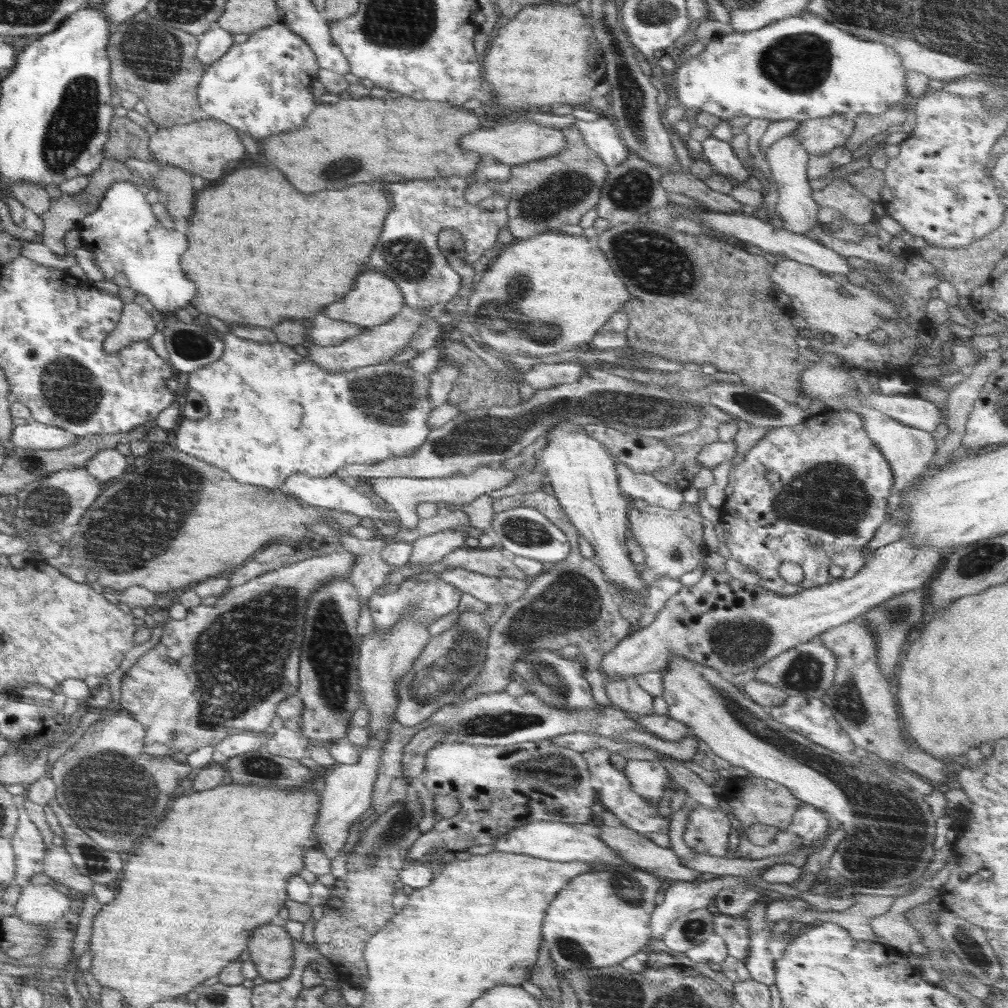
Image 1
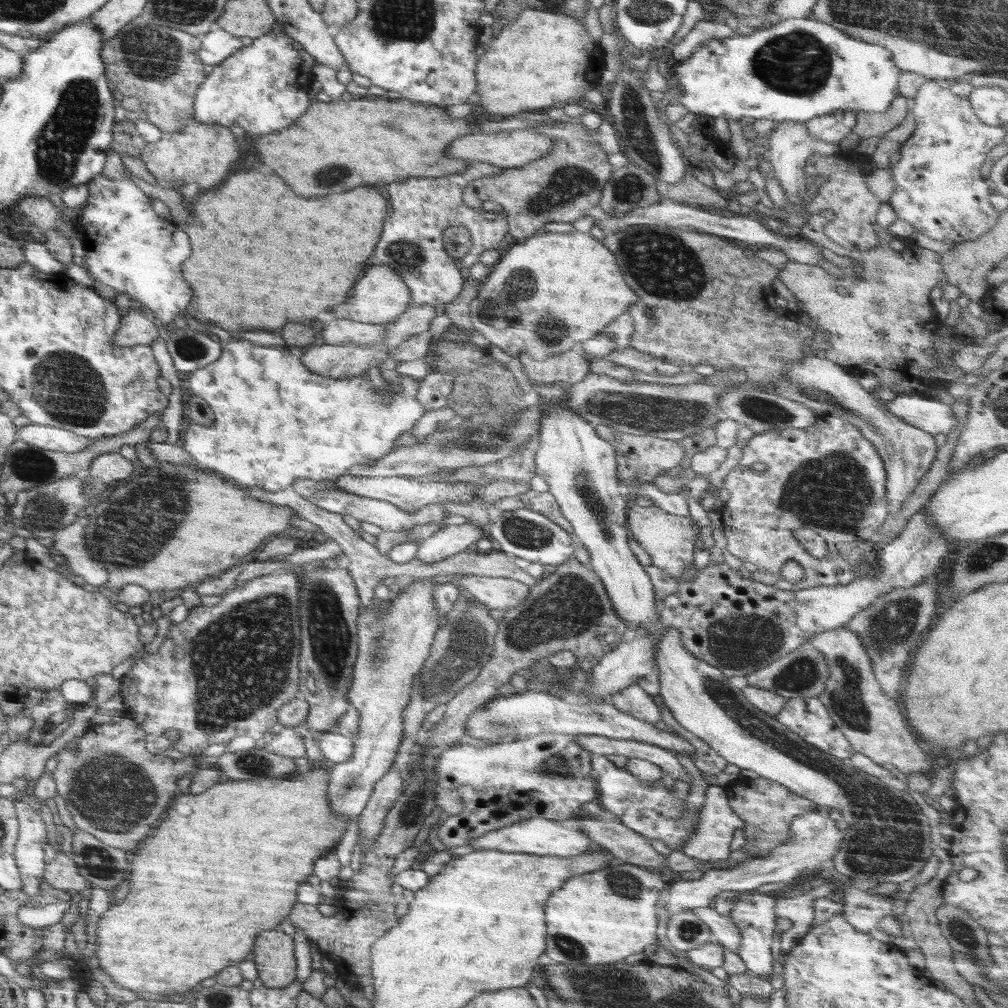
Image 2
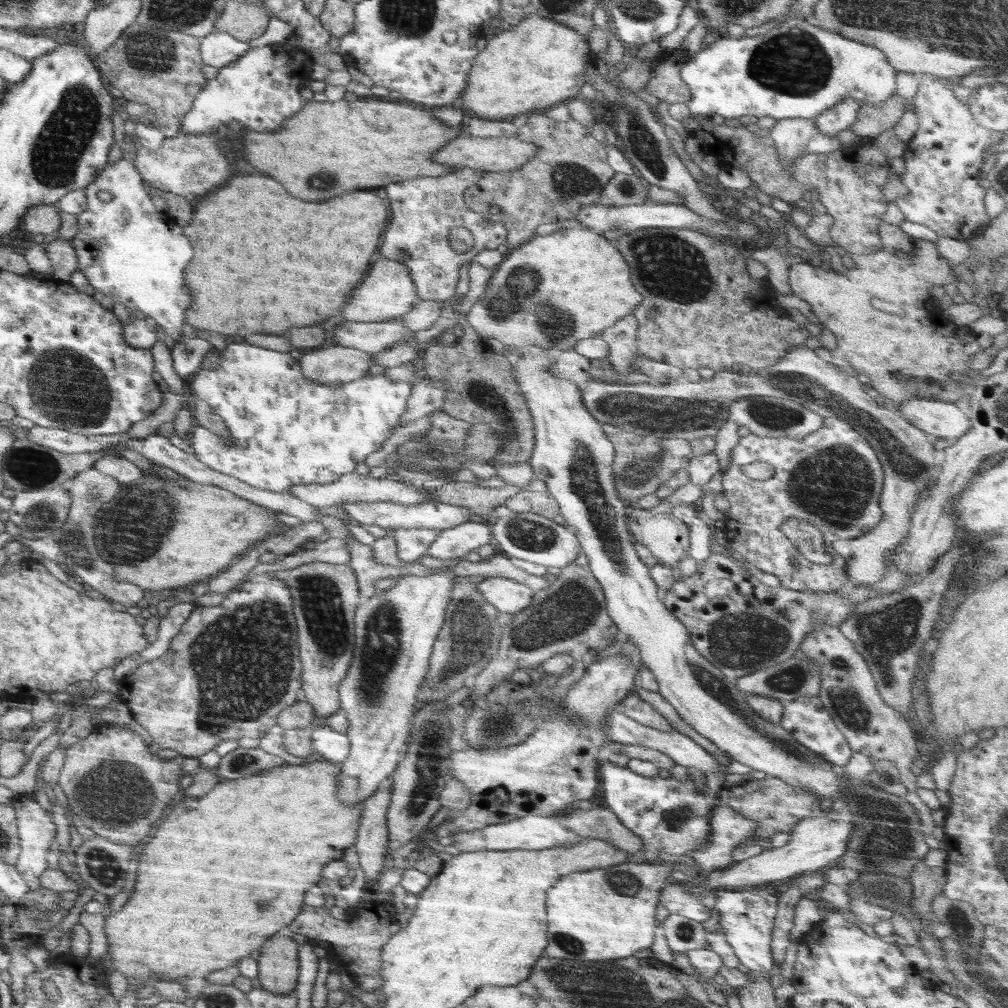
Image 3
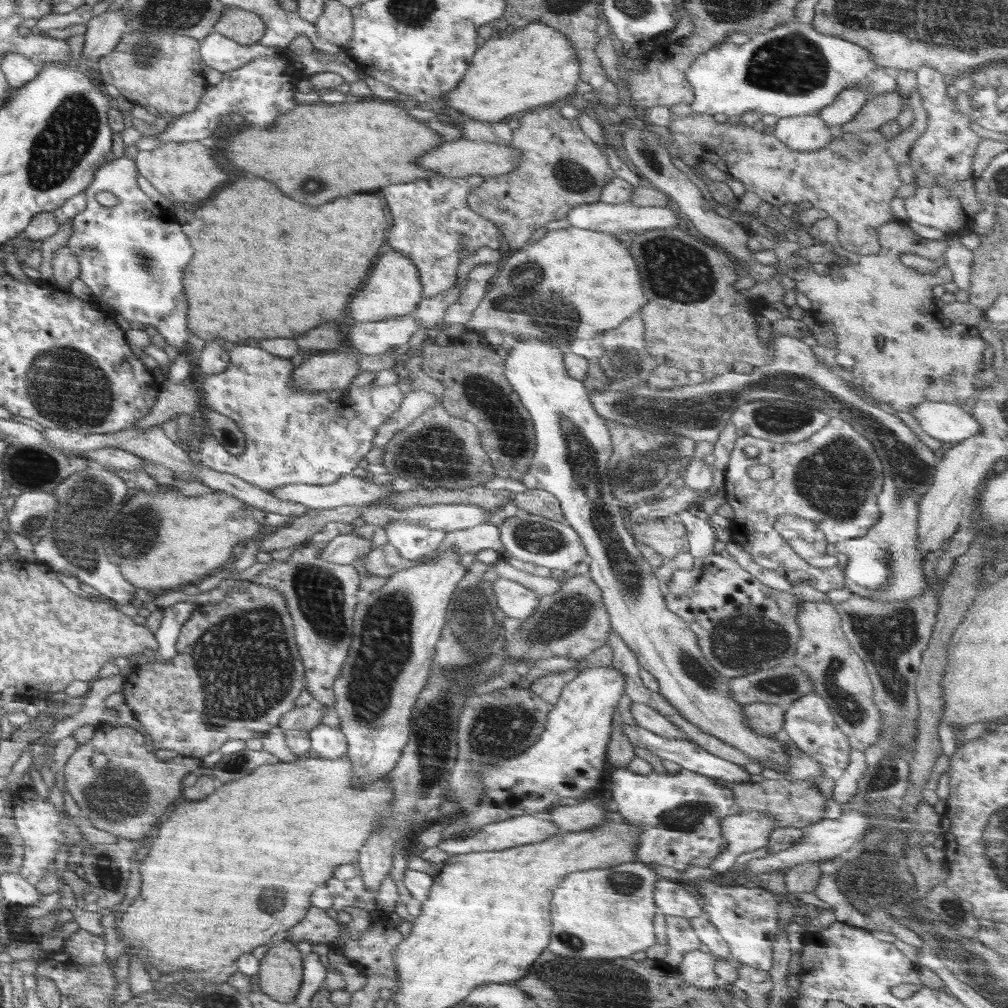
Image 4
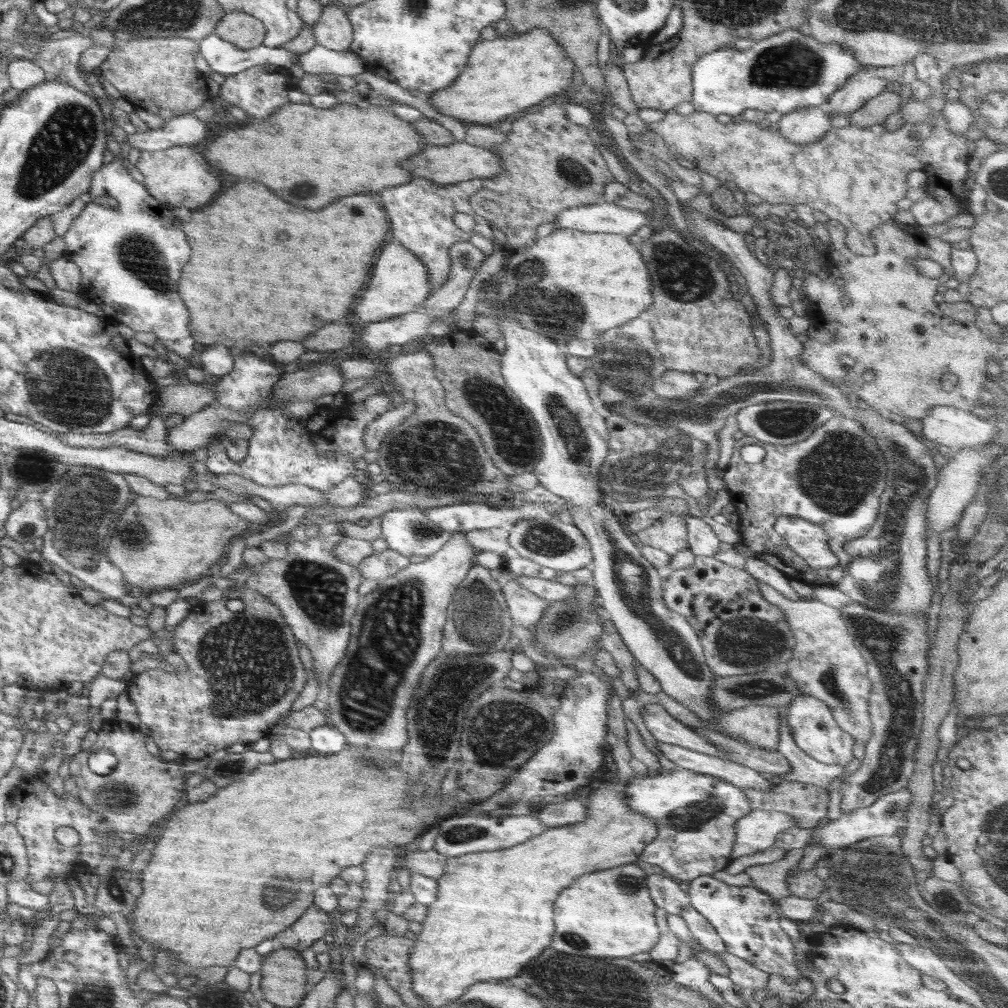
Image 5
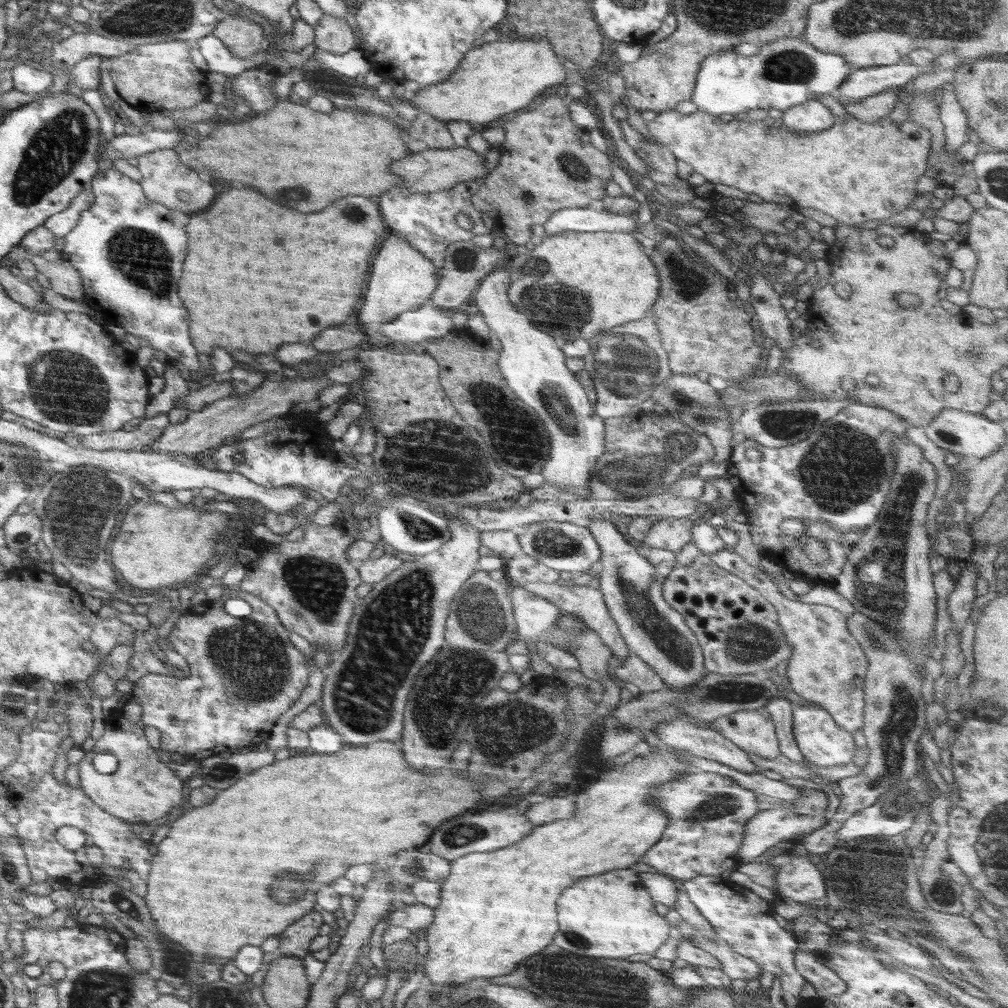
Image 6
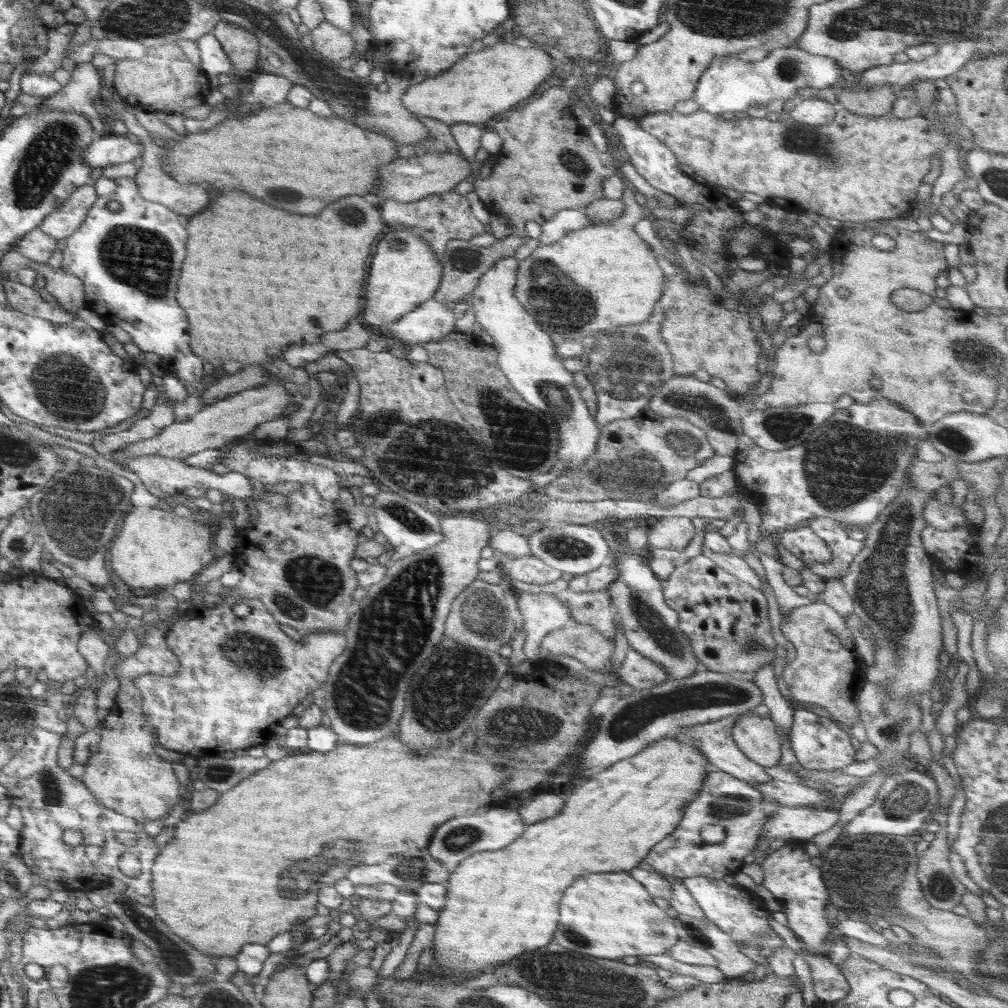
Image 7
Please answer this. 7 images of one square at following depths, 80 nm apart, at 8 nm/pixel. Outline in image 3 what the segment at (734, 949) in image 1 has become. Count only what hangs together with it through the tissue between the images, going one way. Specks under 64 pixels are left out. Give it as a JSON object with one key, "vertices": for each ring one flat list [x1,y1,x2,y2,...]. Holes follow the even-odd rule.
{"vertices":[[671,880,659,890,658,902,670,915,679,914,701,923,708,920,712,914,702,902]]}

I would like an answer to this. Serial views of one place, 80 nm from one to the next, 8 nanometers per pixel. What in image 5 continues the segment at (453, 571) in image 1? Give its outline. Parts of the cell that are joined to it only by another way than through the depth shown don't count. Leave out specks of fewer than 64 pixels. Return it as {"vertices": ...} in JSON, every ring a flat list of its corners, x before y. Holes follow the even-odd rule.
{"vertices":[[512,578,502,580,502,596,511,622,526,630,535,630,545,610,550,607,550,603,544,598,536,596]]}

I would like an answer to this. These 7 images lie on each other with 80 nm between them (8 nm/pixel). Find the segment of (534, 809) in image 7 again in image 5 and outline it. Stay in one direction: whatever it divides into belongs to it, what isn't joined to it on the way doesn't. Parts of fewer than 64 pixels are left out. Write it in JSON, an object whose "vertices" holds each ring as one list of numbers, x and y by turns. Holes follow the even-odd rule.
{"vertices":[[572,796,566,797,565,802,544,804,536,811,535,817,548,827,574,826,578,821,584,820,587,815,584,800]]}

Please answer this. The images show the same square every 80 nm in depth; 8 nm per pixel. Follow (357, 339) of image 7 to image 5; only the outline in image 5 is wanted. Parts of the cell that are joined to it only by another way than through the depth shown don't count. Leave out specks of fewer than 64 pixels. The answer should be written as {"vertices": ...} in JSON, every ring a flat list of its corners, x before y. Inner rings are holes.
{"vertices":[[346,320,344,324,326,324,324,328,320,328,318,332,308,336,304,340,304,346,320,353,349,348,358,335,350,326,350,320]]}

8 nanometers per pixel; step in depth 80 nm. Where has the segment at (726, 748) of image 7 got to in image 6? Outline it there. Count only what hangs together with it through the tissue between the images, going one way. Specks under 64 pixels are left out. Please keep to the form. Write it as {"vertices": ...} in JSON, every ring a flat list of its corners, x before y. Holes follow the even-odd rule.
{"vertices":[[678,718,661,722,661,724,653,730,653,734,655,734,660,741,673,749,686,751,694,756,731,766,740,772,757,772,756,765,749,761,749,756,738,745,733,744,728,738,724,738,722,734,719,734,714,727,707,727,702,724,695,725,694,723,681,721]]}

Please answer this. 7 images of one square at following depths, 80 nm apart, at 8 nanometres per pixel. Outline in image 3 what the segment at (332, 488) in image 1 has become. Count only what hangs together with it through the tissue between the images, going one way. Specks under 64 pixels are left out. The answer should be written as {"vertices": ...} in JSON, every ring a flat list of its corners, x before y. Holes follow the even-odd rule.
{"vertices":[[377,501,374,503,340,503,336,506,344,508,346,510,344,512,348,512,350,518,356,520,360,525,377,525,386,530,387,533,398,530,398,528,435,529,442,532,477,519,469,508,452,506,452,504,442,502,424,502,424,504,418,504,418,506,404,506,392,502]]}

